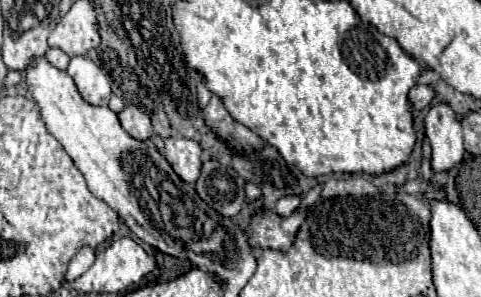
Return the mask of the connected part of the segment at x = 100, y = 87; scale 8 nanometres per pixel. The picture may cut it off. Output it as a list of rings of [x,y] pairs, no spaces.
[[[73,56],[67,74],[75,80],[81,96],[95,106],[107,106],[111,96],[109,78],[87,56]]]

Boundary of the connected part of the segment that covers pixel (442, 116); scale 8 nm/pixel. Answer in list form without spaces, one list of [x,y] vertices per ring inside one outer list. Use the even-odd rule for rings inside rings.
[[[447,104],[429,108],[425,118],[427,140],[431,144],[433,172],[447,172],[463,160],[463,128]]]

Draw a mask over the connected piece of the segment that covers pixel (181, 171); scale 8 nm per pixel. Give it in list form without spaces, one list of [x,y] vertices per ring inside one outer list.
[[[171,136],[165,140],[163,156],[171,164],[171,168],[177,172],[177,176],[189,184],[193,184],[199,178],[201,170],[201,148],[193,140]]]

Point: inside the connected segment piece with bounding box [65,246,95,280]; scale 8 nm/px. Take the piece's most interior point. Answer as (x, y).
(85, 256)

